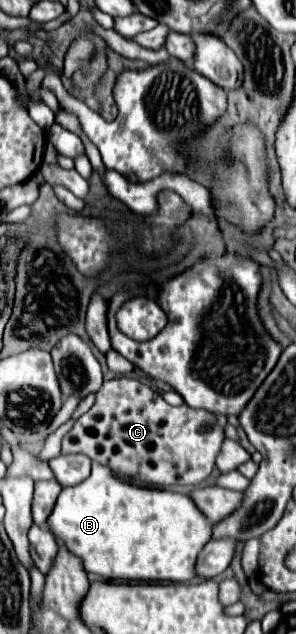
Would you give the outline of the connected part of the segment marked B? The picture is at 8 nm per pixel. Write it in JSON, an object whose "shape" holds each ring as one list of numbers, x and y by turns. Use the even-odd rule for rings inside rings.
{"shape":[[93,464,91,476,81,484,61,490,57,504,47,518,47,524,65,548,81,558,87,574,97,574,101,580,139,580,139,582,189,582,195,578,193,566,199,550,211,540,211,522,191,504,191,498,179,492,139,488,121,482,109,468]]}

